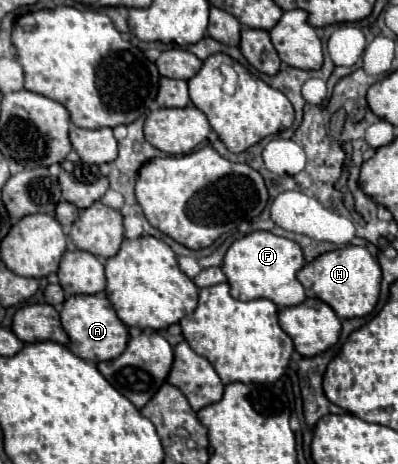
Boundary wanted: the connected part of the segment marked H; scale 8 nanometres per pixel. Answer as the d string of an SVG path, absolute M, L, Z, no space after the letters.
M346 246L342 250L326 252L310 264L306 264L298 272L298 280L316 298L322 298L322 302L326 302L340 318L356 318L368 316L374 310L380 296L382 270L366 248Z

